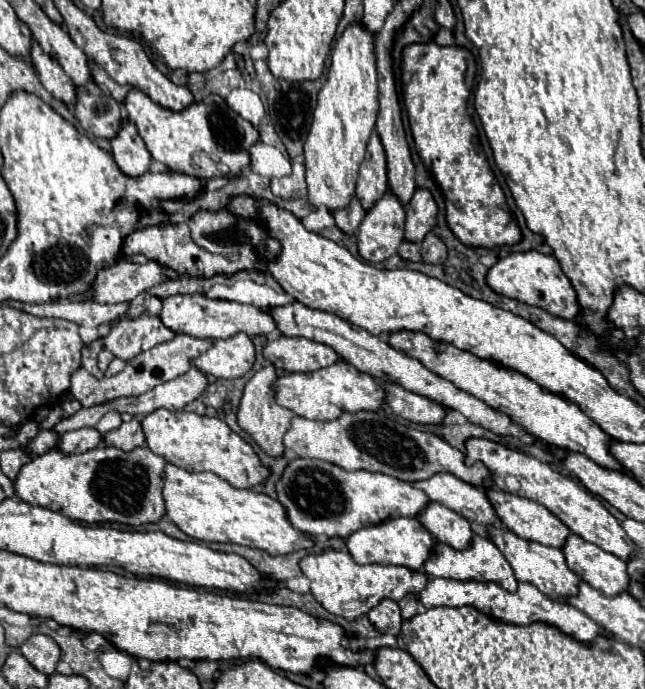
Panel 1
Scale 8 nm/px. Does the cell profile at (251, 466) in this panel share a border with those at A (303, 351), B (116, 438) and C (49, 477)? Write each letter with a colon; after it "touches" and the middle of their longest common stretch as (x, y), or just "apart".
A: apart
B: touches (143, 431)
C: touches (157, 453)

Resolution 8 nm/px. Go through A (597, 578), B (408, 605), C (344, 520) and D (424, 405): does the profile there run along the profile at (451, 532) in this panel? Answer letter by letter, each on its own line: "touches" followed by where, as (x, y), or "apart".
A: apart
B: apart
C: touches (423, 509)
D: apart

